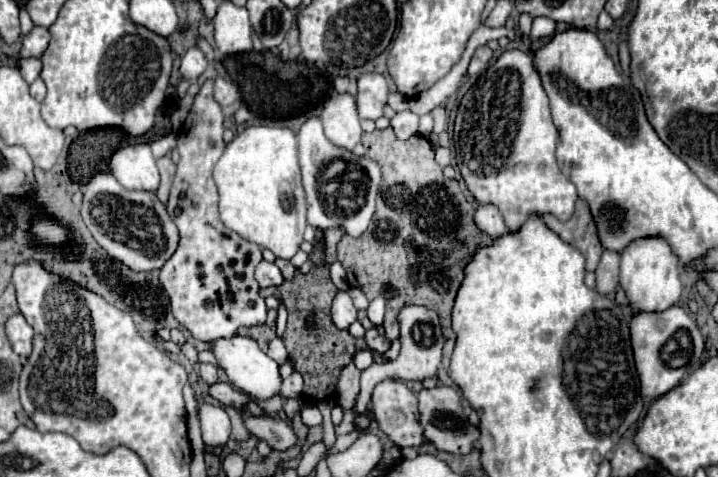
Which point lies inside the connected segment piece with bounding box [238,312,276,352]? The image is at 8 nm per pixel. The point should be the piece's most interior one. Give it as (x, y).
(263, 334)

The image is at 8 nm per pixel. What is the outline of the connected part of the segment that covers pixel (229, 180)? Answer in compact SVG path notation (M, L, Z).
M248 126L226 144L224 154L214 166L214 182L220 194L220 218L226 228L238 232L242 238L272 250L278 258L290 260L302 244L302 234L306 228L306 196L302 188L300 164L298 164L298 144L296 134L290 128L274 126Z

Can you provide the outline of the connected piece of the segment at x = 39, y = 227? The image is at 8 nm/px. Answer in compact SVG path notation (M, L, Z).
M42 218L32 224L32 232L36 234L38 242L48 242L48 244L62 244L70 236L70 230L66 230L64 226L58 226L56 222Z

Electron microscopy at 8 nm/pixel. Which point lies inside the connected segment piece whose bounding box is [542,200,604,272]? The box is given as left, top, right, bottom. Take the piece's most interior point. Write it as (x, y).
(580, 231)

